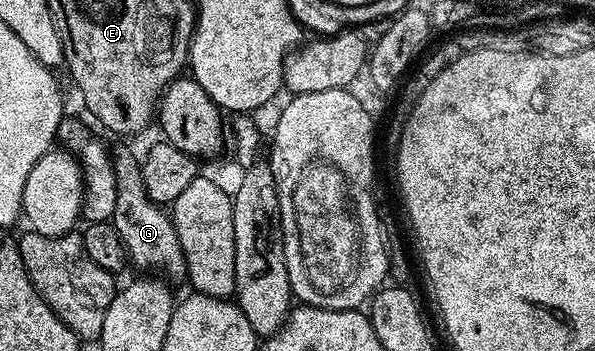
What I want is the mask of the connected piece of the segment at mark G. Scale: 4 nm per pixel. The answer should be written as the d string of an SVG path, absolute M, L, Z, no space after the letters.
M118 145L112 149L114 162L114 174L116 175L116 207L112 224L120 235L120 239L126 248L126 256L131 266L135 265L138 271L146 275L157 275L167 282L182 281L186 276L186 260L184 251L180 247L180 239L176 235L174 218L163 206L155 205L151 201L148 191L142 183L142 167L139 158L134 158L134 153L126 145Z

